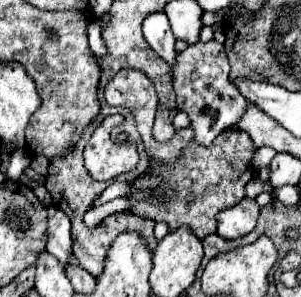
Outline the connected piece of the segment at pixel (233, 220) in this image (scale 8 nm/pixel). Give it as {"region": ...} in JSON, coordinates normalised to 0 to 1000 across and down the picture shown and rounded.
{"region":[[[804,670],[791,690],[777,690],[751,710],[731,710],[724,737],[718,737],[724,744],[724,791],[738,805],[764,805],[764,811],[824,791],[850,764],[864,704],[850,677]]]}

